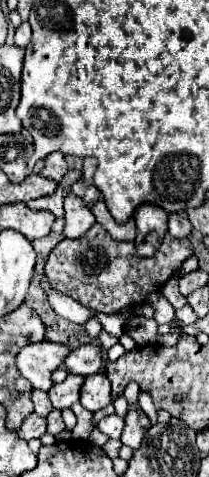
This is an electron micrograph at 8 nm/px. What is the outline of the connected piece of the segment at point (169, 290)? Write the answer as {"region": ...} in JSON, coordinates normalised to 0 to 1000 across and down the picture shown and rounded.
{"region":[[[842,577],[823,585],[804,585],[804,593],[766,610],[823,635],[833,648],[861,648],[871,639],[890,639],[890,623],[861,618],[861,610],[852,610],[852,581]]]}

